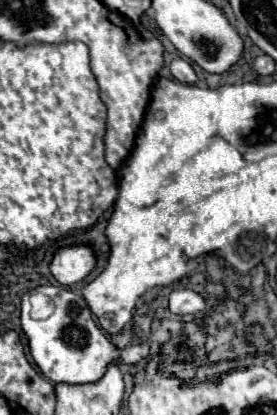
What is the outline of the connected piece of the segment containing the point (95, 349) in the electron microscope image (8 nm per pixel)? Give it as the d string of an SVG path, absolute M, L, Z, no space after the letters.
M38 286L36 292L48 296L54 302L54 312L46 320L34 320L30 316L30 296L22 298L22 330L28 336L28 346L34 362L42 370L42 374L60 384L92 384L98 382L110 364L128 364L134 366L142 358L148 356L148 344L134 344L128 348L116 348L108 336L96 326L92 314L84 302L84 298L62 286Z

